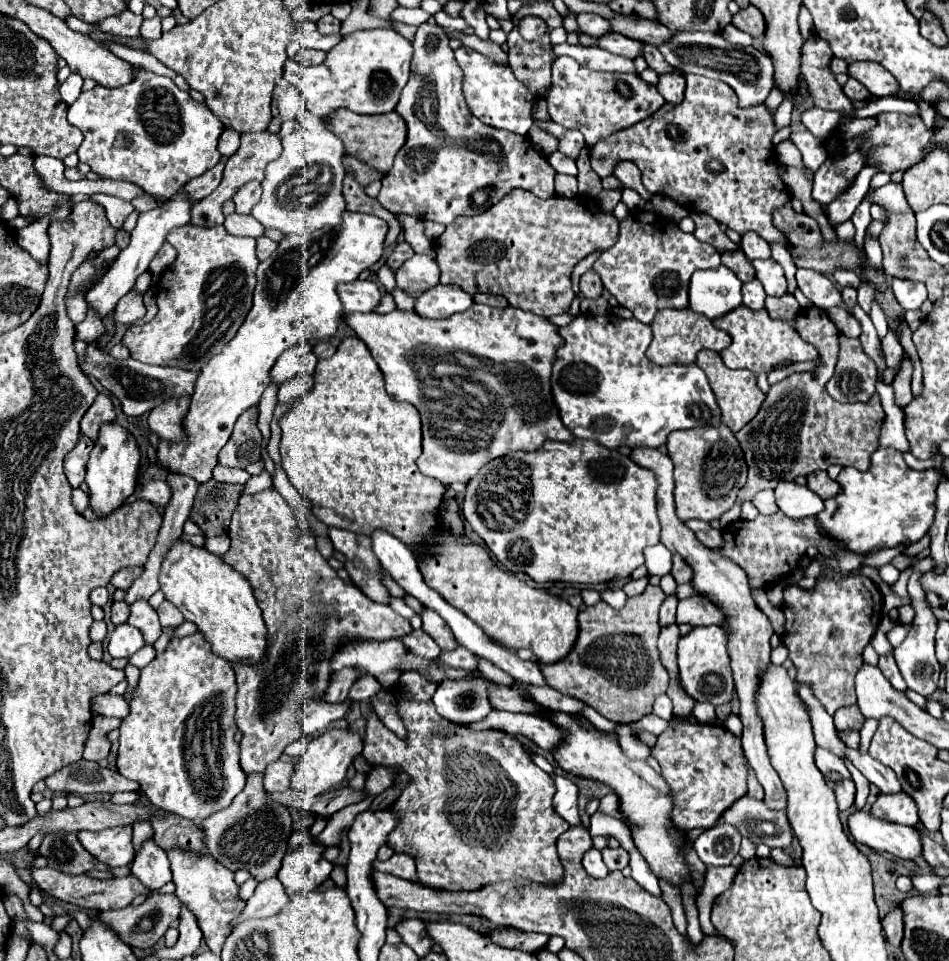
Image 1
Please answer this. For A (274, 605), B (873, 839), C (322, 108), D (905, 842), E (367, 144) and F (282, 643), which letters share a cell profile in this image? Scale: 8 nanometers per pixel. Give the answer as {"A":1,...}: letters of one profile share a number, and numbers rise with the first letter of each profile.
{"A":1,"B":2,"C":3,"D":2,"E":4,"F":1}

